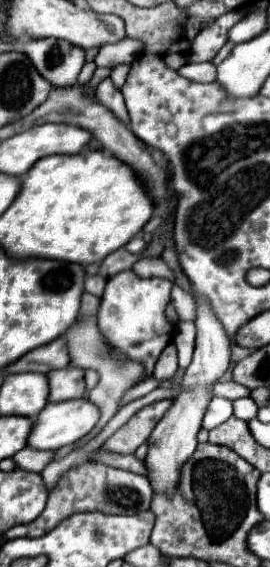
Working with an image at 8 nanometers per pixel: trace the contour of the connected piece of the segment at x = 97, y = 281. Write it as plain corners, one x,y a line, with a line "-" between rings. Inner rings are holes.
94,275
94,277
86,279
86,291
92,293
92,295
96,295
96,297
102,297
104,285
106,285
106,279
100,277
100,275

